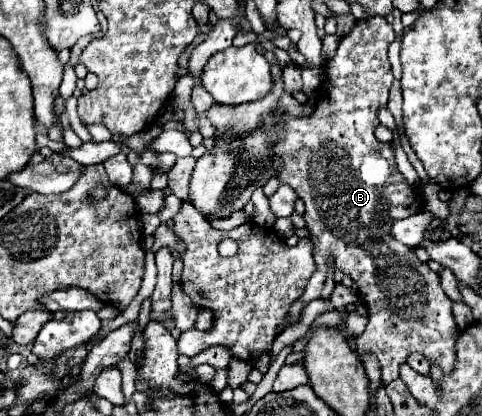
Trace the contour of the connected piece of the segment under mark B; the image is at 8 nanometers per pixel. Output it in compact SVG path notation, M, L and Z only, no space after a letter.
M376 16L370 20L358 20L356 26L350 30L350 34L340 40L336 56L324 68L324 78L318 90L316 108L312 116L308 118L286 116L284 122L280 124L280 140L274 144L274 152L282 160L282 170L278 174L280 182L288 184L298 194L298 198L302 198L306 204L304 220L306 220L306 228L314 238L314 260L318 266L318 270L308 280L302 298L298 298L294 306L290 306L290 318L286 326L296 324L306 304L320 298L322 284L326 280L326 260L328 256L334 256L336 268L340 268L356 282L360 300L368 306L368 324L364 334L356 338L356 352L360 356L376 354L382 368L384 384L398 378L400 364L404 364L404 360L414 352L426 356L432 366L440 366L444 376L448 376L456 364L456 340L458 340L458 326L454 322L450 308L452 300L440 288L440 276L432 272L424 262L420 262L414 256L412 248L398 244L390 236L390 224L396 218L408 218L424 208L418 188L410 186L404 180L404 176L398 172L392 146L378 142L374 136L374 130L380 124L376 110L380 106L386 106L388 90L394 80L386 56L388 46L394 38L396 34L386 18Z

